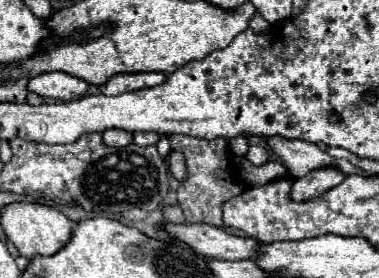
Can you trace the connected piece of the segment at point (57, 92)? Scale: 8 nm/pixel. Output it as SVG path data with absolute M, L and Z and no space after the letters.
M50 72L50 74L40 74L38 78L32 78L28 84L30 92L40 94L42 98L52 98L52 100L76 100L88 92L90 84L74 78L64 72Z

